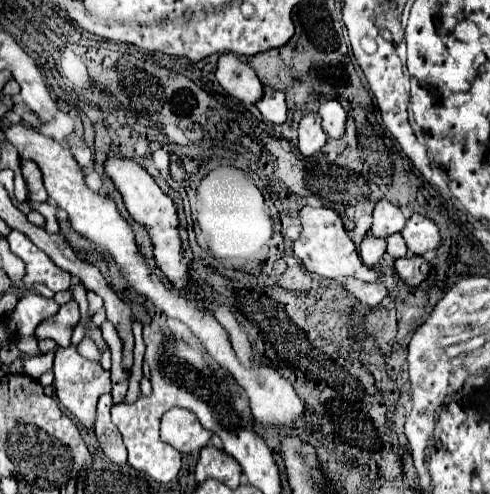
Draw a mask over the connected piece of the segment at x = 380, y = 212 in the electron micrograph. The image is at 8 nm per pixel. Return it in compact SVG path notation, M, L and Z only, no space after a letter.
M381 198L375 204L375 210L373 210L373 228L371 228L371 234L387 238L389 234L401 232L403 226L405 226L403 212L395 204L391 204L389 200Z

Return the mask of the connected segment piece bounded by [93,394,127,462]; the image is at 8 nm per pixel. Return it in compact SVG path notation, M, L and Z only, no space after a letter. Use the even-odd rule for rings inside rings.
M103 394L99 398L99 404L97 404L97 420L95 420L93 430L97 434L99 446L105 452L105 456L111 458L113 462L125 462L127 460L127 452L125 452L125 446L121 442L119 430L111 422L111 414L109 414L111 406L113 406L111 394Z

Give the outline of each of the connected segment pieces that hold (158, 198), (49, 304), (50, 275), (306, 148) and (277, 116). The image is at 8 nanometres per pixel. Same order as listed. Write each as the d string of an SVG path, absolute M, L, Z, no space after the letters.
M109 152L105 160L105 174L113 180L117 190L123 196L123 202L127 206L127 212L135 218L135 222L145 224L151 234L151 242L155 248L155 262L161 268L161 272L173 282L175 288L183 288L189 280L187 276L187 264L181 256L181 240L177 234L177 210L173 200L161 192L161 188L155 184L153 176L135 160L129 160L121 156L119 152Z
M23 294L15 306L15 310L7 316L5 326L11 334L19 336L31 336L35 332L35 326L43 322L45 318L51 318L57 314L59 304L55 304L49 298L43 298L39 294Z
M11 230L11 234L7 236L7 242L11 252L25 262L25 268L27 268L27 274L23 280L25 288L29 288L33 282L41 282L53 292L71 290L71 274L65 270L59 270L55 262L41 248L37 248L25 234Z
M309 112L299 122L299 152L303 156L313 156L323 148L327 134L323 132L317 112Z
M265 88L263 100L257 104L259 112L265 120L273 124L281 124L287 118L287 106L285 106L285 90L283 88Z

